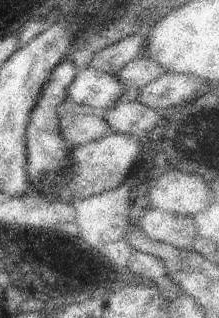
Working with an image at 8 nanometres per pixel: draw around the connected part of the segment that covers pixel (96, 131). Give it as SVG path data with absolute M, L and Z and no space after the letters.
M68 113L58 118L58 132L71 146L82 145L107 136L111 130L102 115L78 115Z

